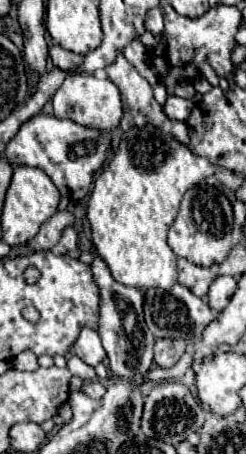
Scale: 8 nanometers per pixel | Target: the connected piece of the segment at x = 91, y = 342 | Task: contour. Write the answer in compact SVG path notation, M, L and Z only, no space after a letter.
M84 327L80 331L80 337L74 343L74 353L90 367L96 367L98 363L102 363L106 359L106 351L100 343L100 335L88 327Z

